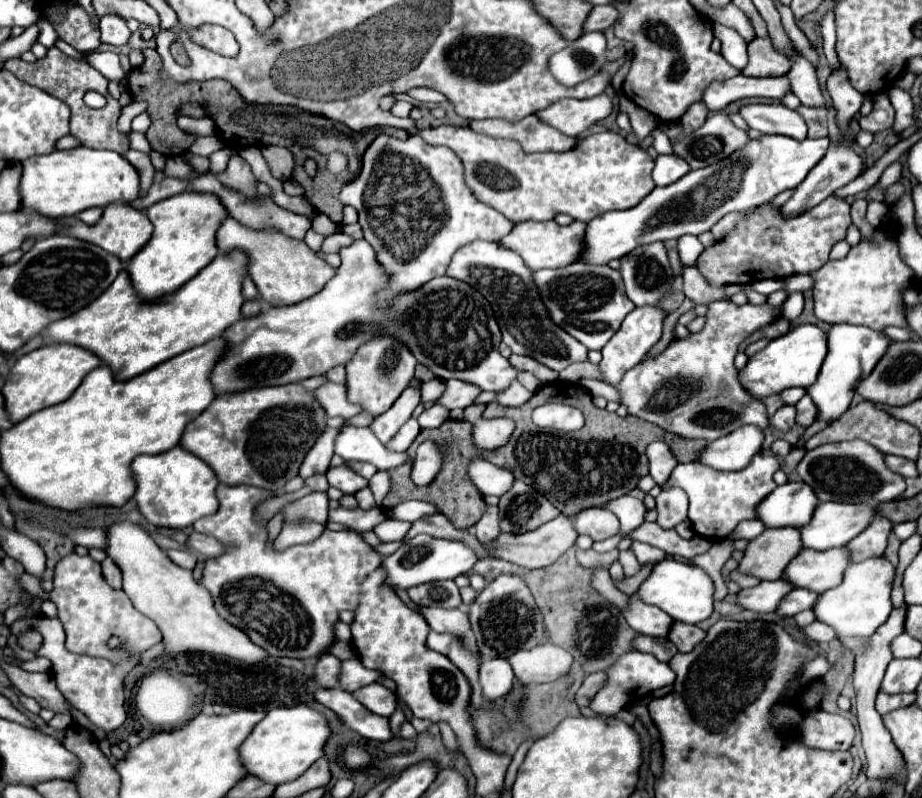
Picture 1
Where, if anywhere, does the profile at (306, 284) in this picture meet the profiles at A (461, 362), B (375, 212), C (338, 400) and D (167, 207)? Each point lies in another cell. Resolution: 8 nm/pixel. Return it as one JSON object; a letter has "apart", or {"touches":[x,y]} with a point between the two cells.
{"A":{"touches":[305,298]},"B":"apart","C":"apart","D":{"touches":[215,235]}}

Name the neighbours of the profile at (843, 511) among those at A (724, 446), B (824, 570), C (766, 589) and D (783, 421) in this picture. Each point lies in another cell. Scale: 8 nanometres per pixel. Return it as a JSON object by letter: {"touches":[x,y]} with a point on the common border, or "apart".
{"A":"apart","B":{"touches":[823,550]},"C":"apart","D":"apart"}

